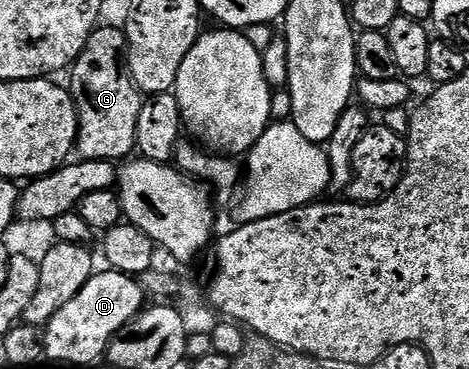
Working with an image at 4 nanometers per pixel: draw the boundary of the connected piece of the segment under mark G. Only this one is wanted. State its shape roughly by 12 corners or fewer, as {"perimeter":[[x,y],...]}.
{"perimeter":[[97,26],[70,68],[81,160],[136,151],[144,99],[123,26]]}

